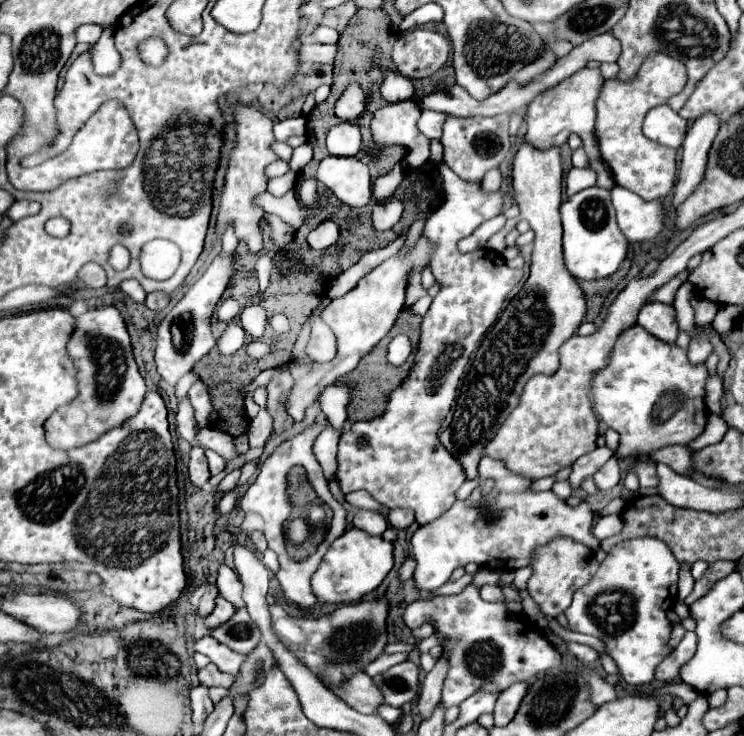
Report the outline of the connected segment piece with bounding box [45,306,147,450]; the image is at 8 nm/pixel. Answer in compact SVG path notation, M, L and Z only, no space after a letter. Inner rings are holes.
M103 306L77 318L75 332L69 340L69 356L77 366L79 394L73 402L57 408L45 422L47 442L61 450L89 444L103 432L123 424L137 414L147 392L147 384L133 360L127 326L115 306Z

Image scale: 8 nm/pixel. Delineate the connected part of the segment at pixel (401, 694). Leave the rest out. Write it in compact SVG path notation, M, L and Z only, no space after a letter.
M409 660L389 668L373 680L383 692L385 704L389 706L401 708L403 704L413 702L419 694L419 666Z

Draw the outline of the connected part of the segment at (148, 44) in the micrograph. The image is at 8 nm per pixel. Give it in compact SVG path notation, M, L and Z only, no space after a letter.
M149 38L149 40L145 40L141 46L139 46L139 50L141 50L141 58L147 62L147 64L153 64L153 66L157 66L157 64L161 64L163 60L165 60L165 52L167 52L167 48L165 48L165 44L159 40L159 38Z

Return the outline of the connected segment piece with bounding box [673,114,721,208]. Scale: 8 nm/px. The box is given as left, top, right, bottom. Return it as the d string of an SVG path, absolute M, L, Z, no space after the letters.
M703 114L697 118L683 142L683 158L681 158L681 170L679 170L679 180L675 186L675 198L673 206L677 208L701 182L705 174L705 164L707 164L707 152L713 144L713 138L719 130L721 120L717 120L717 114Z

